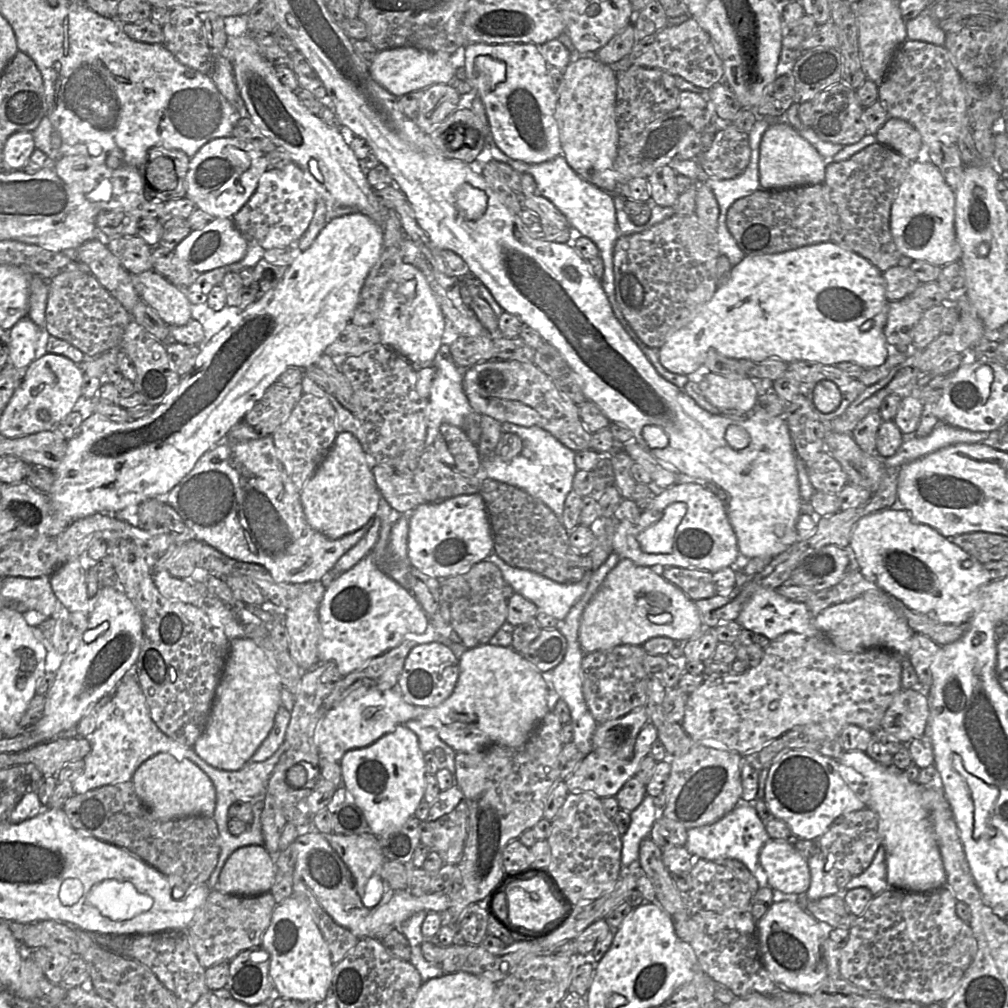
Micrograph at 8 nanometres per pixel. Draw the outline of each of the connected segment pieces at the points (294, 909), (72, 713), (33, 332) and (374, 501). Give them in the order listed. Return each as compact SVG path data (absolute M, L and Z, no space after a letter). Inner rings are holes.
M291 896L276 905L261 946L269 953L270 976L281 998L314 1003L325 1000L335 964L320 929L303 903Z
M102 585L95 595L94 608L88 616L87 629L69 643L55 681L45 694L45 709L33 733L50 739L76 728L80 720L102 698L110 696L122 679L132 673L143 640L143 620L128 596L109 585ZM106 623L107 630L93 642L86 643L84 634Z
M25 316L8 331L11 365L24 371L36 359L36 346L42 330L28 316Z
M350 432L338 433L312 477L301 491L308 524L330 539L338 539L363 527L376 517L380 493L362 447Z

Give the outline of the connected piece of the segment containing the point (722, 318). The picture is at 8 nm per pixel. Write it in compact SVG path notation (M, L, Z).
M832 241L803 246L779 254L746 255L739 264L732 268L729 280L716 289L713 297L703 305L689 323L674 332L665 344L658 349L658 357L661 365L668 371L689 377L697 377L703 371L703 364L710 350L733 359L749 359L754 361L781 359L789 364L804 360L818 362L822 365L853 362L864 369L870 369L881 366L888 357L887 342L883 333L887 321L888 308L889 301L886 297L886 284L883 272L866 258Z

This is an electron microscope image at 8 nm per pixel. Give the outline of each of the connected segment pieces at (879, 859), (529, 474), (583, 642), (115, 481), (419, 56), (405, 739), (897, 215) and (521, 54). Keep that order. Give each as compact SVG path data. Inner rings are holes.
M882 845L878 848L870 866L863 873L852 876L845 890L851 890L857 887L868 888L874 896L889 888L885 849Z
M510 422L502 423L503 433L518 435L523 441L523 447L528 447L536 454L534 460L525 458L519 454L510 461L503 461L492 454L481 460L482 471L489 479L497 480L518 487L533 497L542 500L562 522L564 502L567 494L572 490L572 483L577 468L573 450L563 445L551 433L538 427L524 427Z
M621 558L616 566L609 571L602 584L585 607L578 630L578 641L585 654L609 649L617 645L642 646L650 638L663 636L673 640L689 640L702 630L702 623L695 602L680 588L667 581L654 570L635 564L627 558Z
M356 212L333 218L326 223L309 248L304 251L297 251L297 256L288 266L281 282L263 297L257 299L252 306L241 310L239 307L226 304L221 310L214 311L207 302L196 305L191 304L192 318L199 321L204 329L204 339L199 345L200 354L194 367L189 373L182 376L179 383L165 399L149 415L143 418L117 423L93 412L82 421L74 436L67 441L66 453L61 463L55 470L52 470L54 483L49 497L54 509L72 522L96 513L115 515L129 506L138 506L147 500L165 497L193 469L204 453L226 441L229 431L253 408L265 391L278 381L284 371L288 368L306 369L309 366L316 365L319 358L325 354L326 348L338 338L347 324L351 322L365 280L380 257L383 238L384 230L381 224L378 224L364 213Z
M415 47L379 51L374 60L369 63L369 71L378 84L397 98L434 84L448 84L456 76L456 68L451 64L451 54Z
M401 724L375 743L352 749L340 761L343 785L362 810L370 832L383 836L413 817L426 791L426 765L417 735Z
M930 160L911 162L891 206L890 230L903 256L941 267L960 260L962 248L955 233L955 191Z
M471 43L464 46L467 82L481 98L493 139L508 157L535 164L551 160L562 154L558 124L558 98L548 75L548 63L532 43Z

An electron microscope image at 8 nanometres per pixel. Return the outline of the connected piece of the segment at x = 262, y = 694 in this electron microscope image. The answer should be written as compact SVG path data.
M249 638L230 640L226 664L215 690L202 734L193 745L209 765L226 771L244 767L270 733L281 704L283 687L267 653Z

